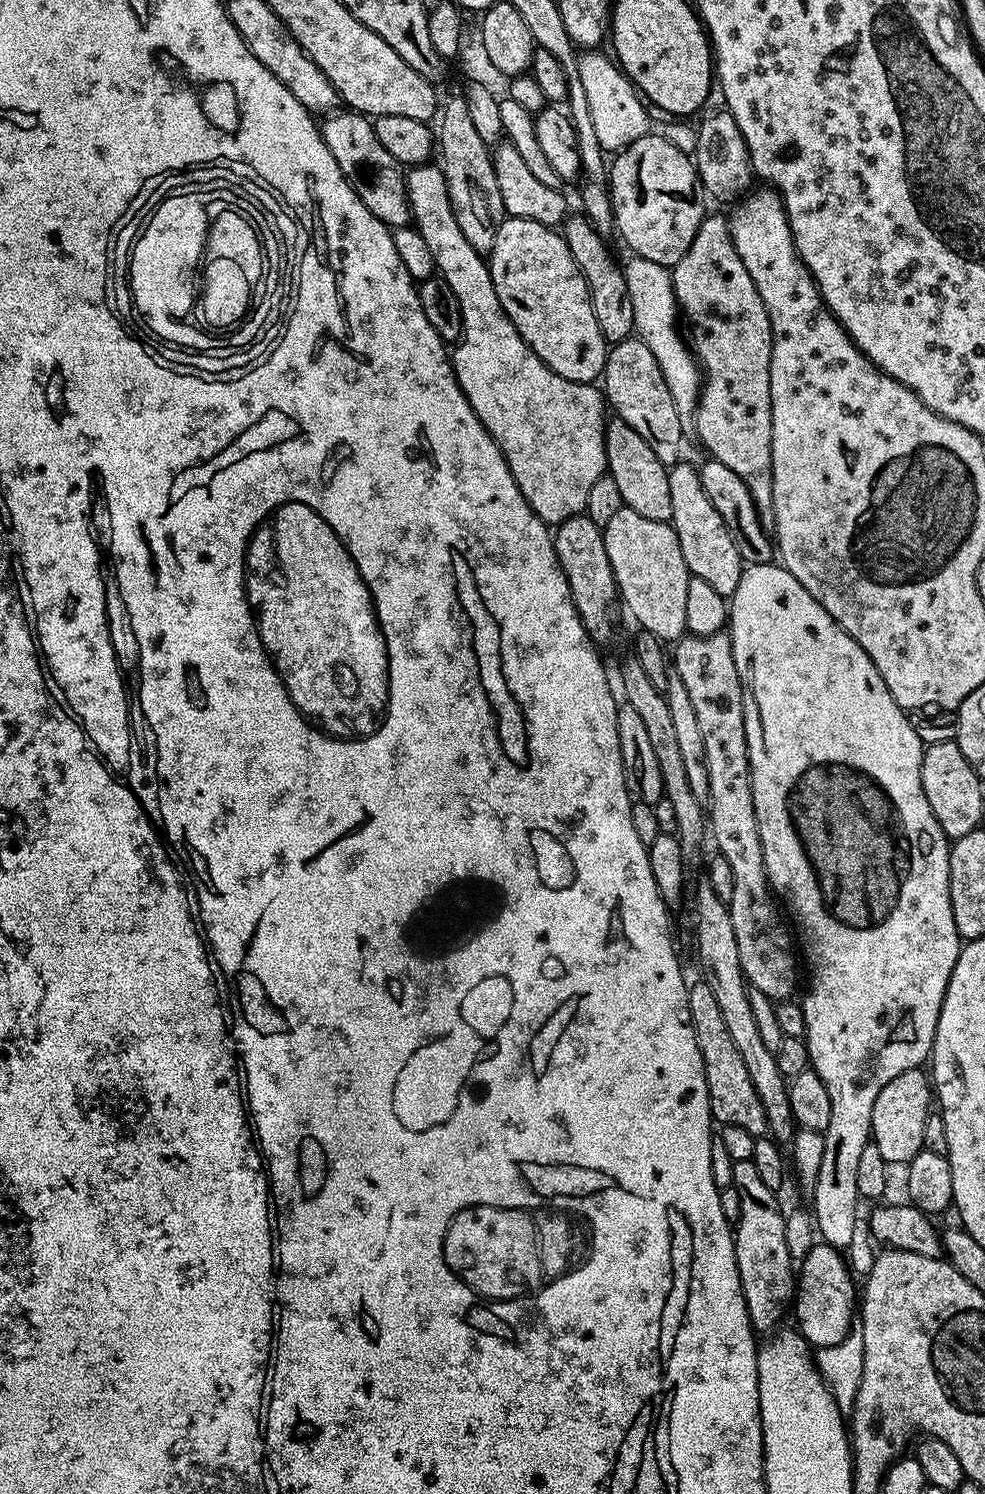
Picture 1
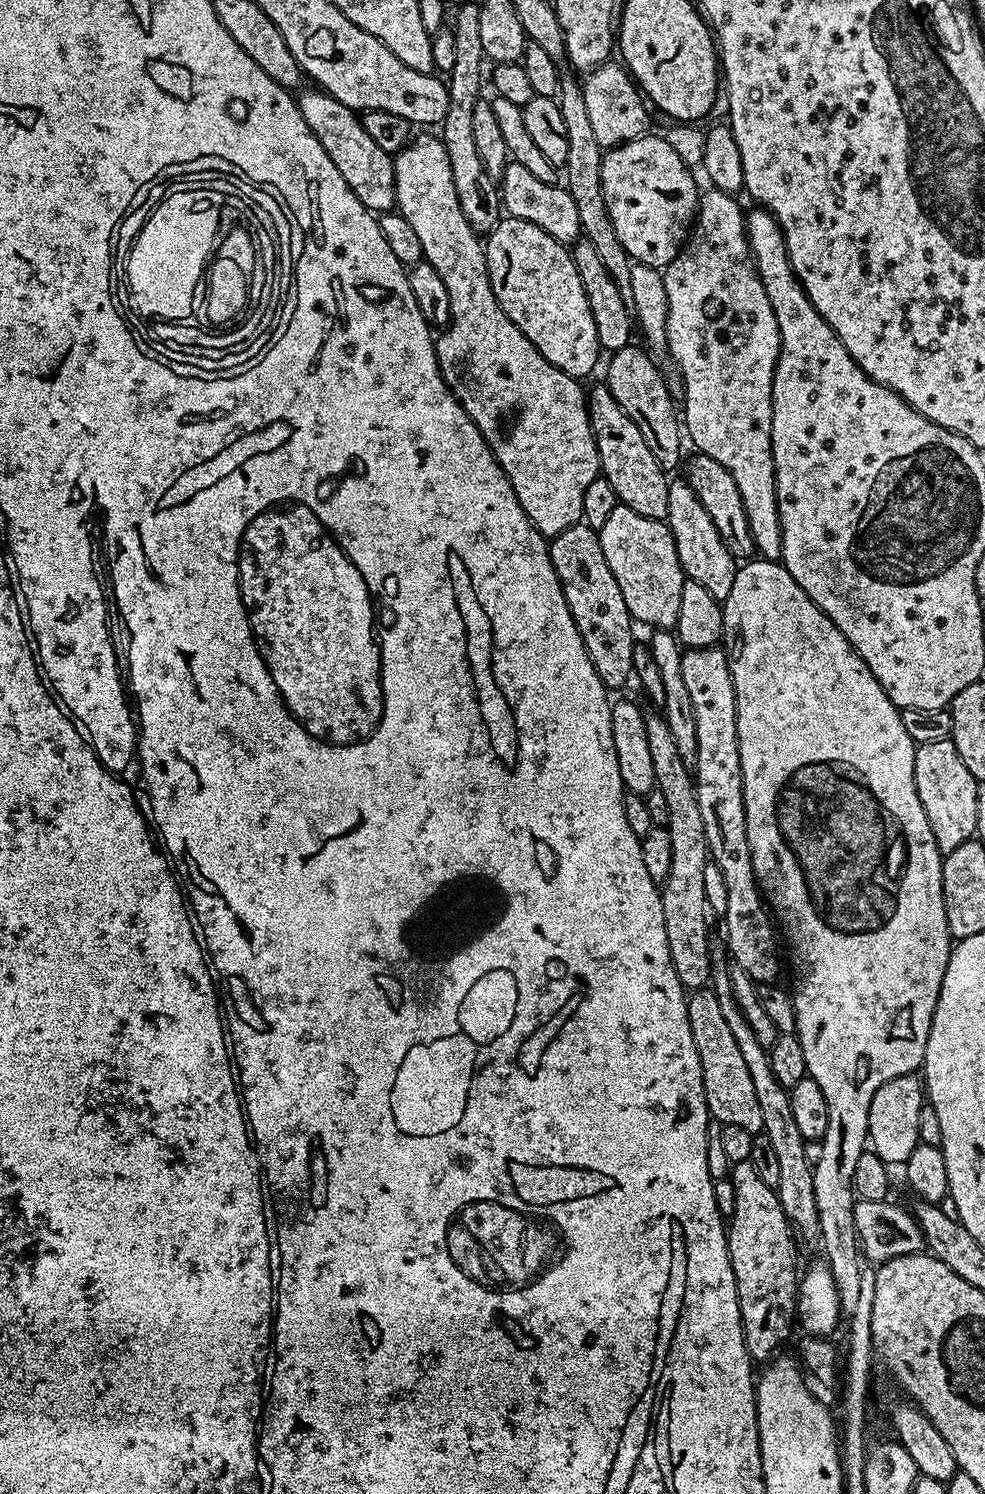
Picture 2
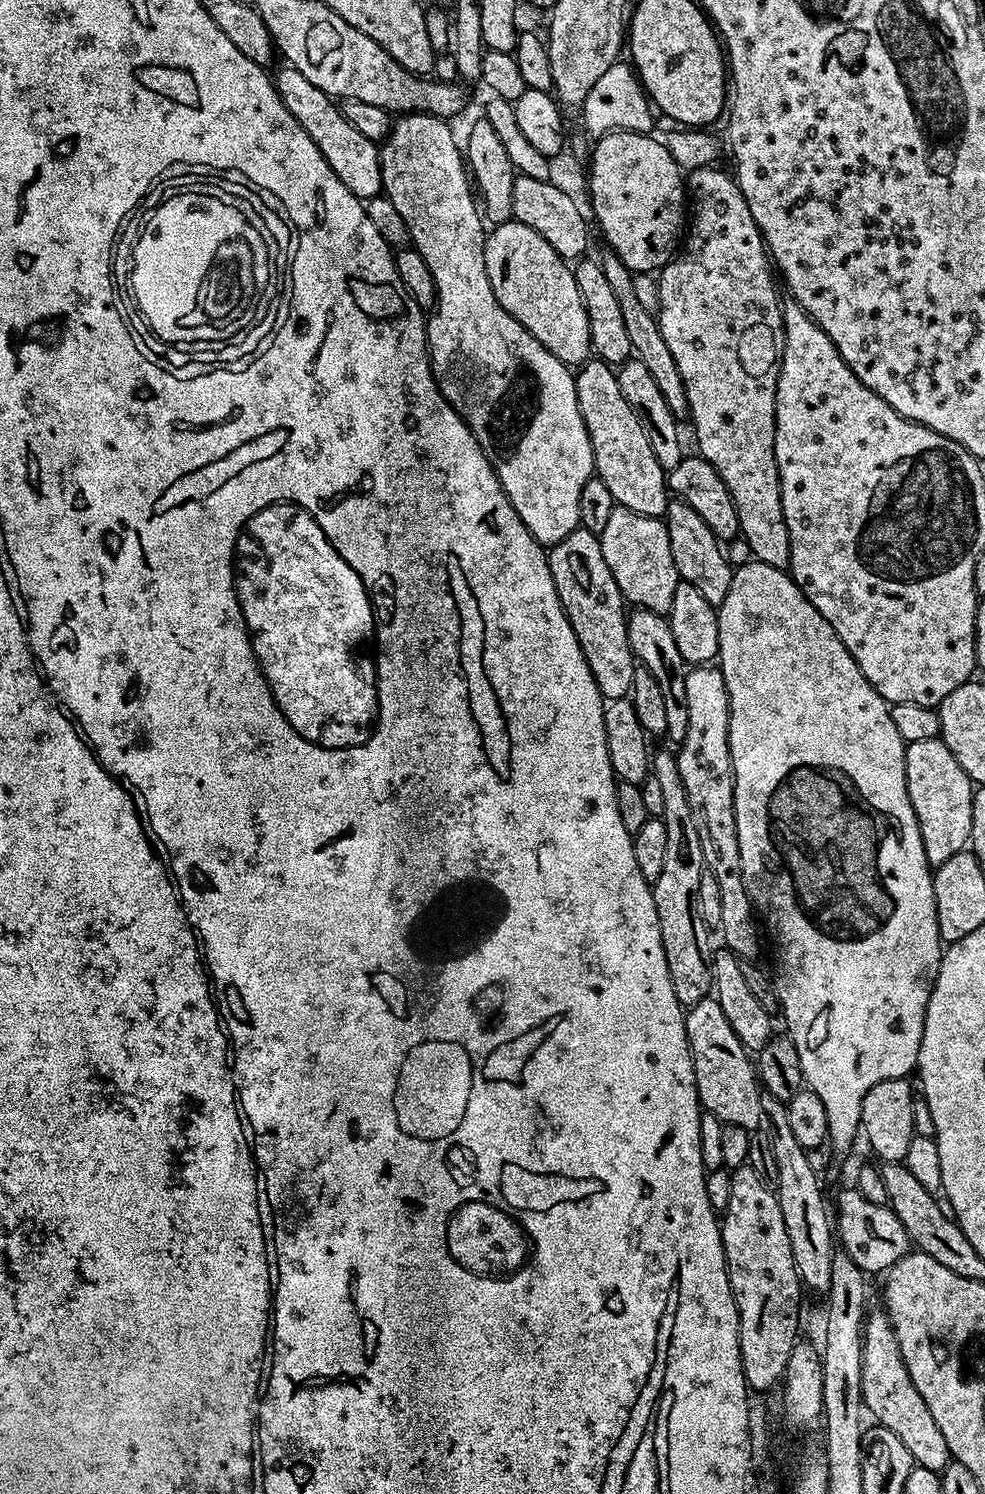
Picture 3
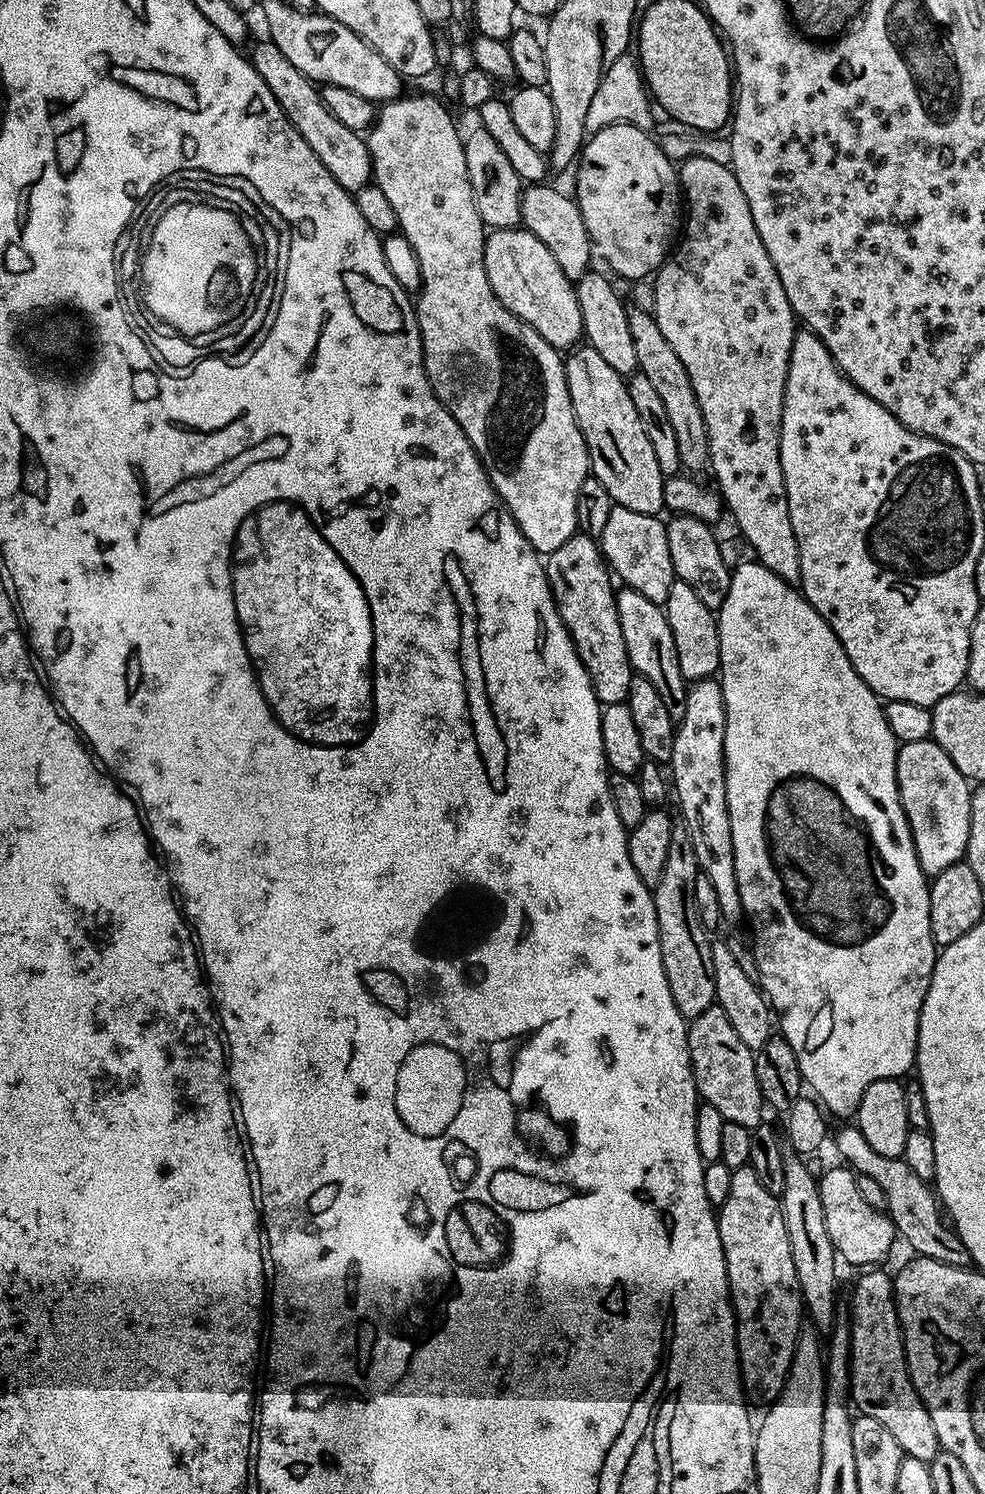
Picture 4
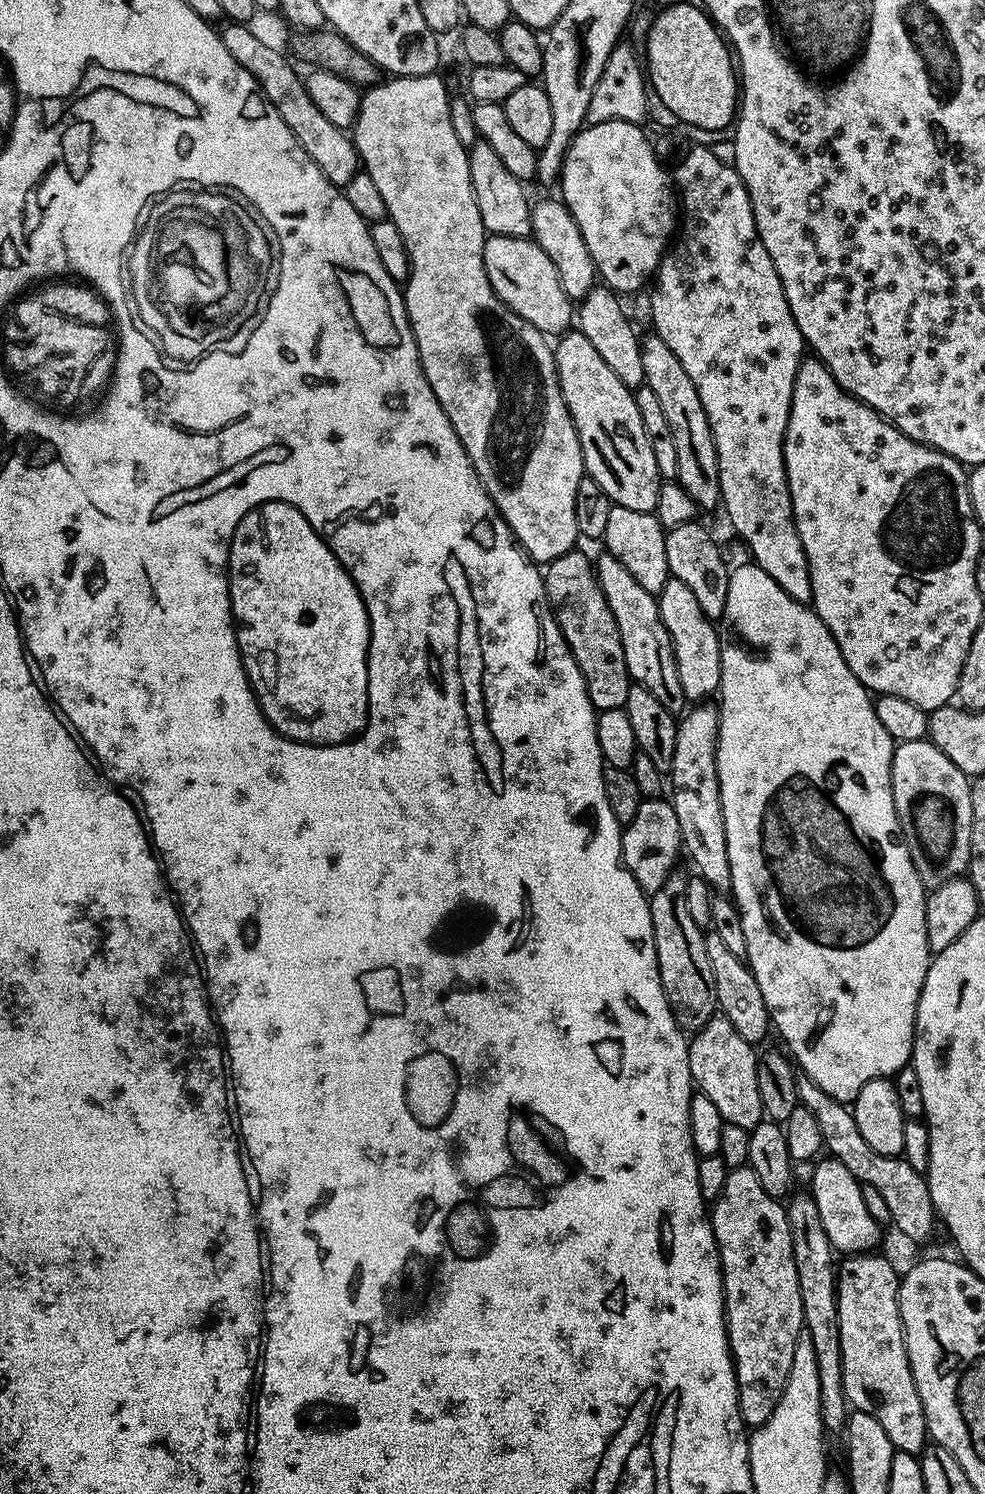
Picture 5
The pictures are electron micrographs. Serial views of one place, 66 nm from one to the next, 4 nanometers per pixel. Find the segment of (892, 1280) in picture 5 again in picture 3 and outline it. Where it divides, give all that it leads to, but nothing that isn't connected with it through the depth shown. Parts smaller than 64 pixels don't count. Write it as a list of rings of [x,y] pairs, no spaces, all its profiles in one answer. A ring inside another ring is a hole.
[[[883,1310],[869,1311],[864,1317],[864,1345],[861,1350],[862,1360],[862,1394],[863,1407],[873,1416],[879,1427],[890,1430],[901,1440],[902,1446],[910,1450],[913,1461],[926,1470],[941,1473],[952,1460],[952,1452],[946,1446],[946,1438],[942,1438],[942,1430],[938,1430],[938,1422],[934,1422],[934,1414],[930,1414],[930,1406],[918,1394],[910,1374],[906,1370],[906,1362],[900,1353],[898,1340]]]

